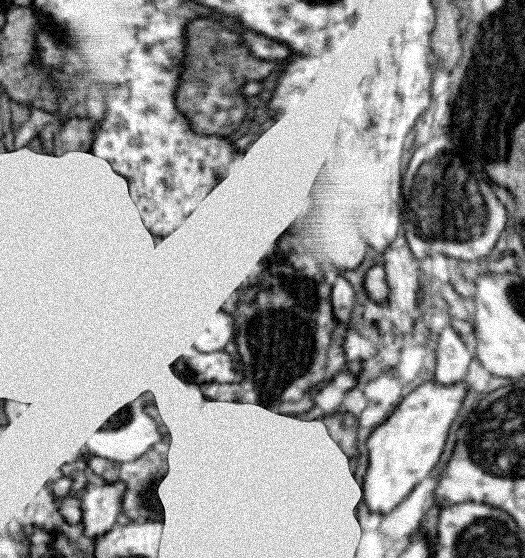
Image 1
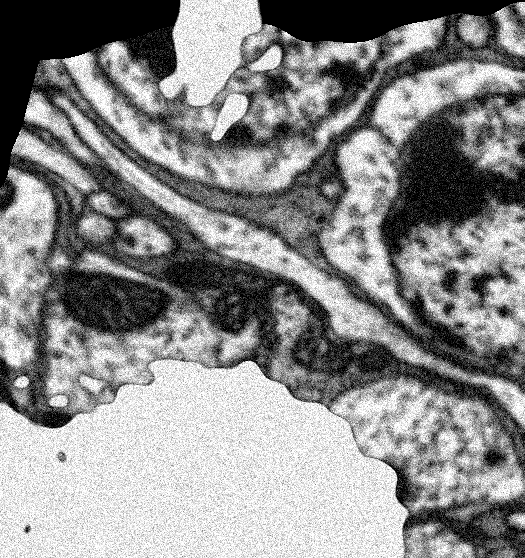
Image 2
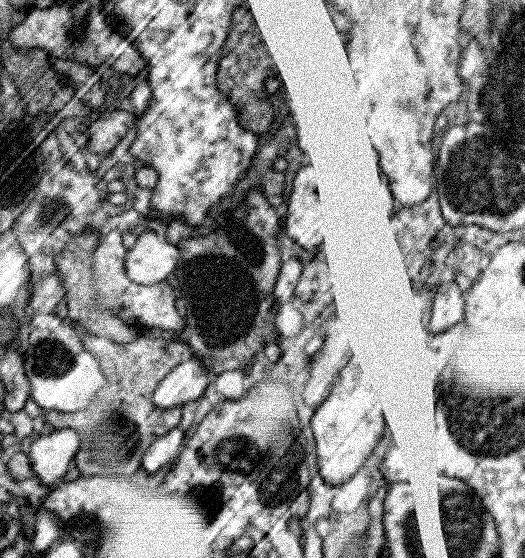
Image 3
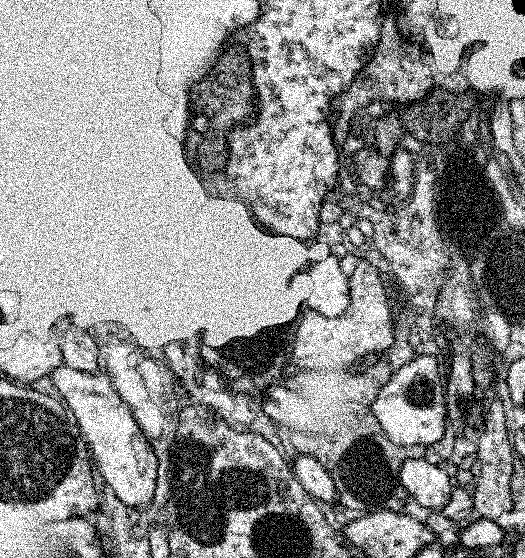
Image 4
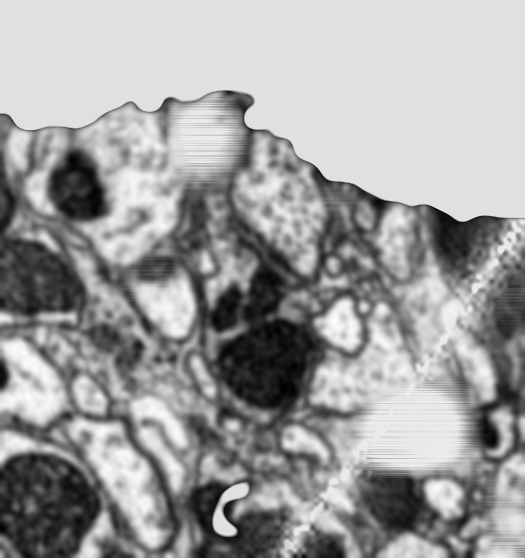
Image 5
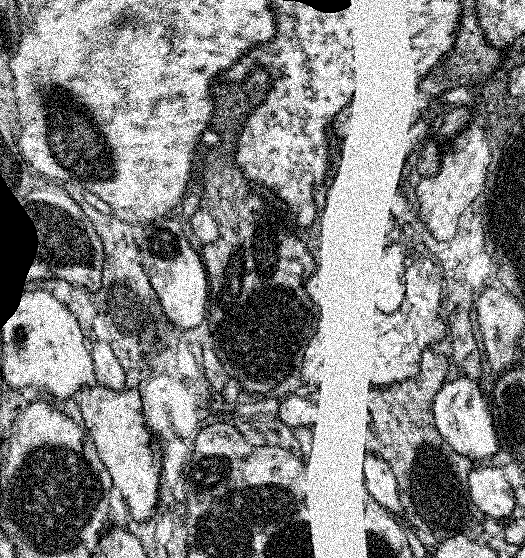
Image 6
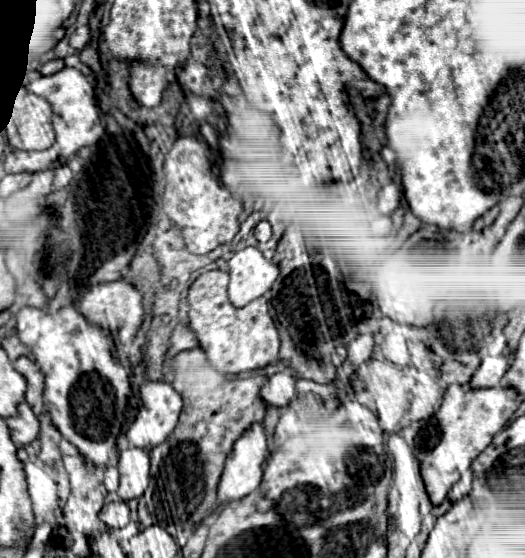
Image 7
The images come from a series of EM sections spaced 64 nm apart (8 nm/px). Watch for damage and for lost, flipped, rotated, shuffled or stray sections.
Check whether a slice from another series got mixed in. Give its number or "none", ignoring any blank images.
2

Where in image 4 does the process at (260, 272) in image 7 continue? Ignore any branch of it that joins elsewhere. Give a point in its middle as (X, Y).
(324, 288)

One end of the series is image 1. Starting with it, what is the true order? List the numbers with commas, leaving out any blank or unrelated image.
1, 3, 4, 5, 6, 7

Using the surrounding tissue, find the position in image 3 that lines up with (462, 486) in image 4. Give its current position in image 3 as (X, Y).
(17, 450)

